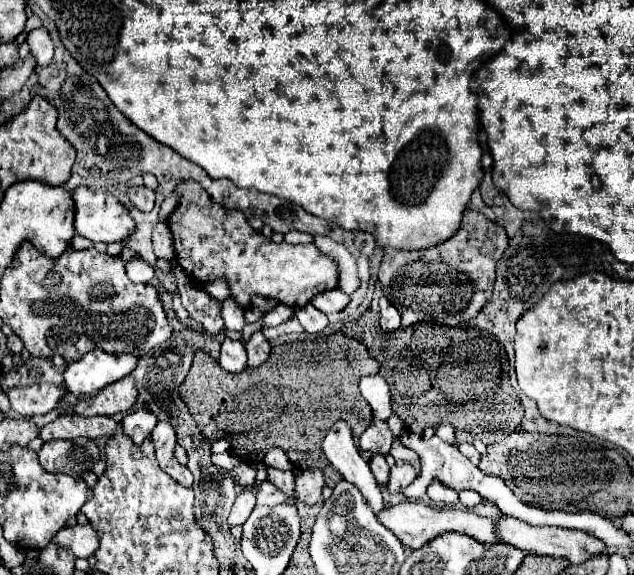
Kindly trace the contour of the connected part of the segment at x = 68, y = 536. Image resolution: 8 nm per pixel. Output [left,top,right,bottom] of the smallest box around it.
[52,523,98,557]

